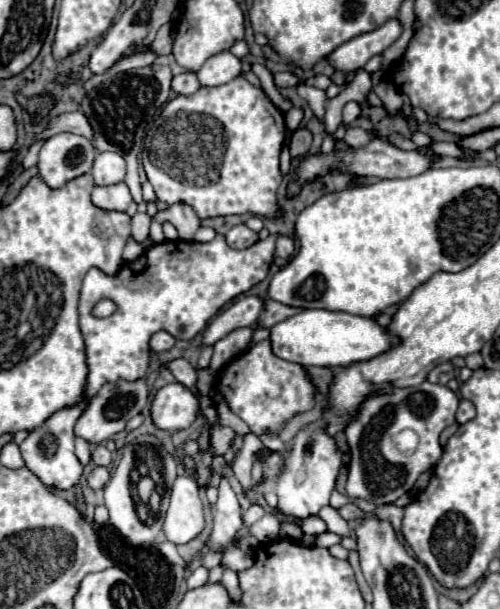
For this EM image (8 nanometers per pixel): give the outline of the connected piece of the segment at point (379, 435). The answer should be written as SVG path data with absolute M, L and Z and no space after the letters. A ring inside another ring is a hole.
M423 381L417 387L393 389L393 393L367 399L359 411L359 417L345 429L345 437L351 447L347 495L385 505L393 503L403 493L409 493L417 477L423 471L431 471L441 459L443 451L439 445L439 435L445 427L455 423L457 405L459 399L449 387L429 381ZM403 429L411 429L419 435L419 445L409 457L405 457L393 443L393 437Z

